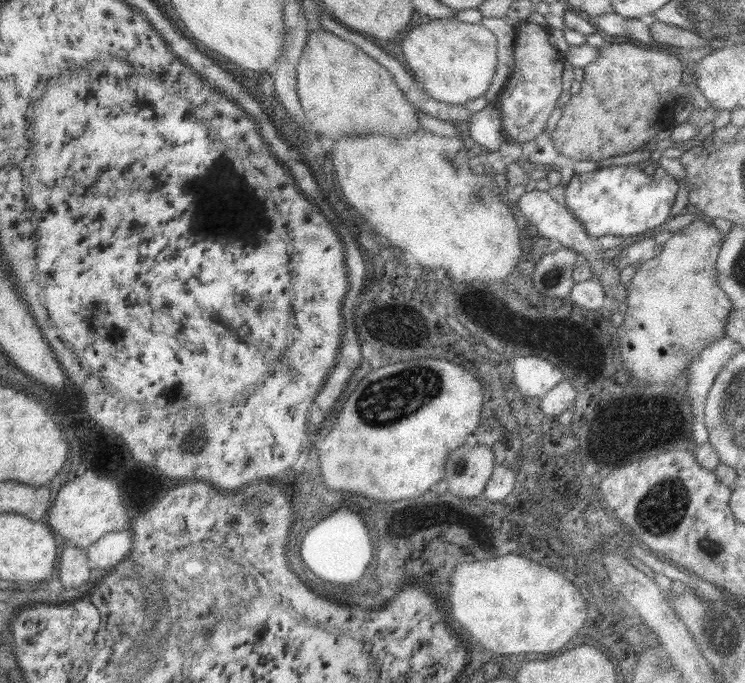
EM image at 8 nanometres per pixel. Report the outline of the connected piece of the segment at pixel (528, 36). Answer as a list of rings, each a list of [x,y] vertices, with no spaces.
[[[519,22],[515,38],[514,68],[504,90],[496,98],[502,114],[502,126],[507,138],[528,142],[544,127],[562,94],[562,73],[565,55],[549,42],[549,31],[535,23]]]

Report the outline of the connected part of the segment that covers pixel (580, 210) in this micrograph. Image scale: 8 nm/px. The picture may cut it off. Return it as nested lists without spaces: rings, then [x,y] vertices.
[[[648,159],[630,165],[612,165],[588,174],[572,177],[565,187],[564,205],[573,213],[588,235],[634,236],[666,223],[672,212],[679,182],[660,166]]]

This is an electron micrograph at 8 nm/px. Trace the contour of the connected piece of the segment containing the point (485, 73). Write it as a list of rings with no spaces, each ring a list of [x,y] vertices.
[[[455,16],[431,19],[404,34],[404,66],[430,98],[458,106],[484,96],[490,88],[497,65],[497,38],[481,23],[464,23]]]

